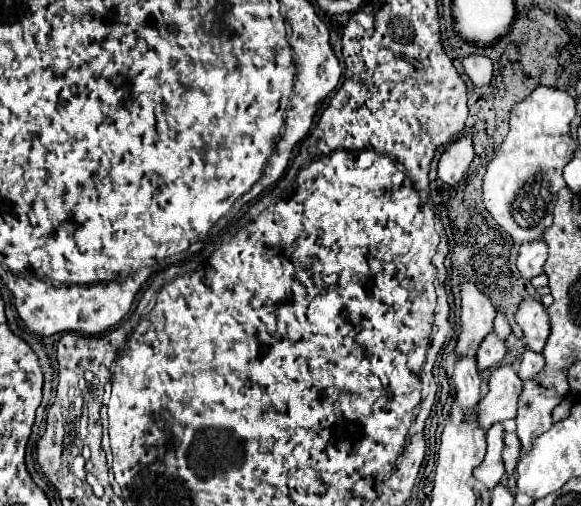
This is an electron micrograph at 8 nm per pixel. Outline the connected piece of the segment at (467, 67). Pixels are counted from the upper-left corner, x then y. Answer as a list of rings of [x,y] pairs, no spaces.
[[[468,55],[466,59],[462,59],[462,67],[466,77],[472,81],[472,85],[476,87],[484,87],[490,83],[492,79],[492,61],[488,57],[482,55]]]

